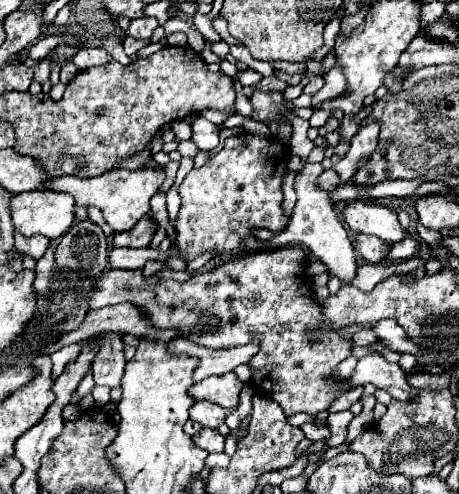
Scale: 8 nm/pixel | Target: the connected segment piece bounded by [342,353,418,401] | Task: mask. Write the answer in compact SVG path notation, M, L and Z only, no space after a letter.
M378 353L360 359L354 373L342 385L356 387L366 383L372 383L374 387L388 391L398 401L412 401L418 395L418 391L408 385L406 373L400 369L400 365L388 363Z

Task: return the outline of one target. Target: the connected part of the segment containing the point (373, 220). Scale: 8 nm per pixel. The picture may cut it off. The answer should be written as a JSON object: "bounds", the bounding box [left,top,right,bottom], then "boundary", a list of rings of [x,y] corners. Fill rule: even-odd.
{"bounds":[344,199,406,243],"boundary":[[[356,199],[344,209],[344,223],[356,233],[376,235],[388,243],[402,241],[406,233],[402,231],[396,211],[372,203],[370,199]]]}

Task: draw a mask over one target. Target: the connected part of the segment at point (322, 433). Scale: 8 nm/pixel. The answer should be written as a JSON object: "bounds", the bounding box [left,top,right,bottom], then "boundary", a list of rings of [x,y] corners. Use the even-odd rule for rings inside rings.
{"bounds":[300,423,330,441],"boundary":[[[304,423],[300,429],[302,429],[304,435],[306,435],[308,439],[312,439],[312,441],[320,441],[320,439],[324,439],[324,437],[330,433],[330,431],[326,429],[326,425],[316,425],[316,423]]]}

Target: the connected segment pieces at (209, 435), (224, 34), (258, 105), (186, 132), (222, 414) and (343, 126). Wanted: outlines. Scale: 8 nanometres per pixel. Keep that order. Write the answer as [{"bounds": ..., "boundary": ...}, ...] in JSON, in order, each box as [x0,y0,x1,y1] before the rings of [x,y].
[{"bounds":[194,429,224,453],"boundary":[[[202,429],[198,435],[194,435],[194,443],[210,453],[224,451],[224,435],[220,435],[218,429]]]},{"bounds":[212,15,240,45],"boundary":[[[218,15],[217,17],[213,19],[212,25],[213,25],[213,28],[221,36],[223,41],[225,41],[228,44],[234,43],[234,45],[240,45],[240,43],[238,43],[238,40],[234,39],[230,35],[228,31],[227,21],[221,15]]]},{"bounds":[250,91,286,121],"boundary":[[[258,91],[250,97],[252,107],[254,107],[254,119],[266,119],[266,117],[278,117],[282,121],[286,121],[286,117],[282,117],[280,109],[284,107],[284,97],[280,91]]]},{"bounds":[171,121,192,140],"boundary":[[[174,121],[171,125],[176,138],[179,140],[190,140],[192,136],[191,126],[185,121]]]},{"bounds":[190,401,226,427],"boundary":[[[196,401],[190,409],[190,419],[202,427],[218,427],[226,419],[226,411],[210,401]]]},{"bounds":[334,106,372,157],"boundary":[[[367,106],[362,108],[359,113],[354,113],[352,117],[342,117],[340,119],[340,127],[338,127],[338,135],[340,135],[340,141],[338,141],[338,147],[334,149],[334,155],[338,157],[344,157],[348,153],[348,147],[350,147],[350,139],[356,135],[360,123],[370,115],[372,107]]]}]

